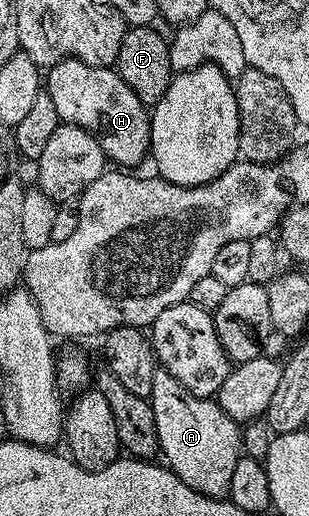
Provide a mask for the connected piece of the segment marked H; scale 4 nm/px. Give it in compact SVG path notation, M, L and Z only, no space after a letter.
M61 59L45 72L44 91L50 96L59 120L92 133L111 164L134 169L142 158L147 158L150 111L113 66L93 67L79 59Z

